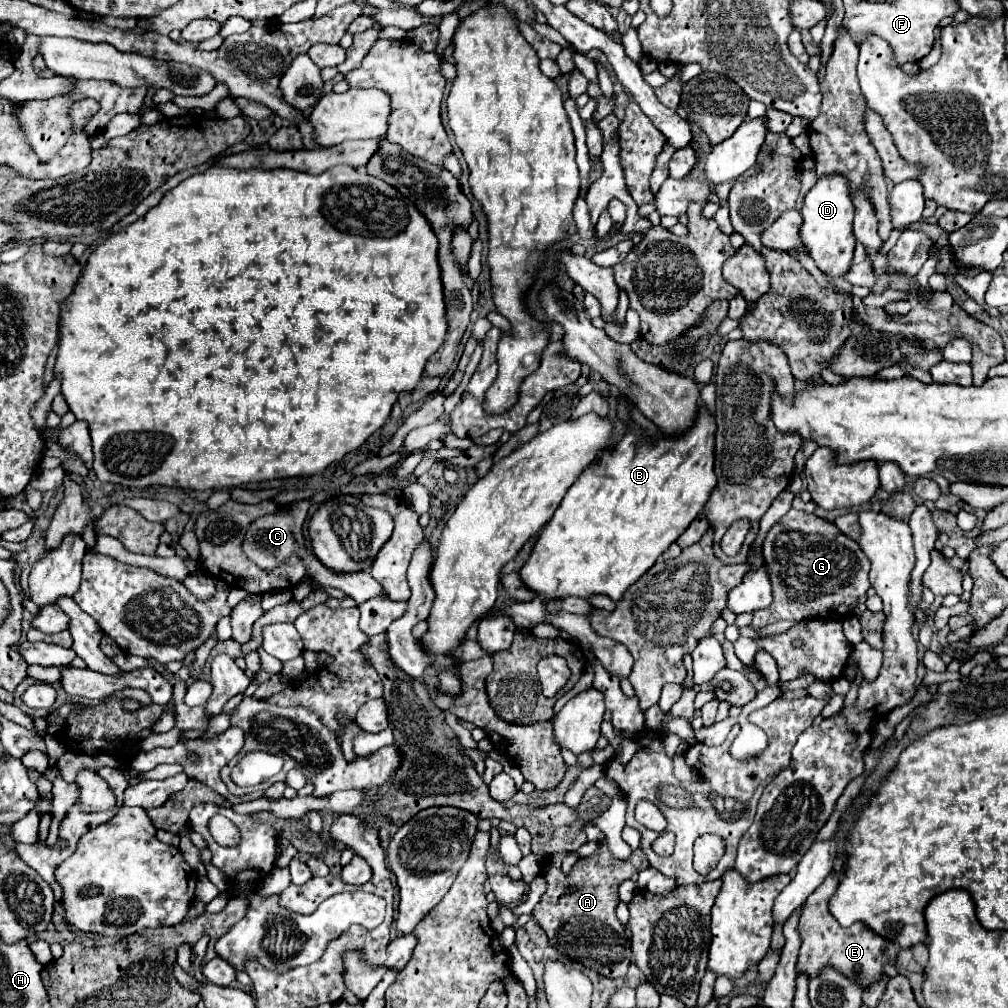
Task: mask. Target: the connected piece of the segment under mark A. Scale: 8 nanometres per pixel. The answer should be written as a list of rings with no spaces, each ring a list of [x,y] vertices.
[[[605,842],[601,844],[599,854],[581,858],[571,874],[565,874],[551,858],[545,858],[543,876],[547,890],[541,896],[539,904],[533,910],[537,924],[545,930],[549,944],[557,948],[571,962],[579,962],[585,968],[591,968],[607,978],[623,978],[631,964],[631,946],[627,940],[627,930],[615,916],[617,886],[641,870],[649,868],[649,860],[641,848],[633,850],[631,858],[621,862],[611,856]]]

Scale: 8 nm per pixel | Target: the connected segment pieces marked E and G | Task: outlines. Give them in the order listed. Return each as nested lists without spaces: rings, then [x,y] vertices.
[[[843,864],[839,872],[831,872],[827,880],[805,900],[803,914],[799,920],[799,934],[803,944],[799,950],[797,972],[807,972],[813,978],[815,974],[819,974],[823,966],[831,964],[849,978],[855,978],[855,982],[859,982],[863,988],[869,988],[873,982],[879,980],[879,972],[883,972],[883,966],[895,962],[899,946],[895,946],[887,938],[881,938],[873,930],[867,930],[865,924],[853,924],[849,928],[843,928],[839,926],[839,922],[835,922],[835,918],[829,912],[829,900],[835,894],[841,876],[845,874],[845,866],[847,864]]]
[[[791,508],[767,534],[763,542],[763,558],[765,558],[765,568],[771,578],[773,586],[773,602],[765,610],[755,610],[753,612],[753,630],[761,630],[769,624],[783,622],[783,620],[845,620],[853,614],[853,608],[861,596],[871,588],[869,582],[869,570],[871,562],[869,558],[859,550],[859,544],[833,526],[833,522],[823,520],[815,514],[805,514],[795,508]]]

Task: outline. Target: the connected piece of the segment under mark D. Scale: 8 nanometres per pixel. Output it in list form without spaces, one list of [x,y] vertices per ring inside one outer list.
[[[841,174],[821,176],[805,196],[805,202],[801,208],[801,216],[803,216],[801,240],[809,256],[815,260],[817,268],[831,278],[843,278],[851,268],[853,248],[855,248],[855,236],[851,230],[853,212],[855,212],[855,206],[851,202],[851,186],[847,178]]]

